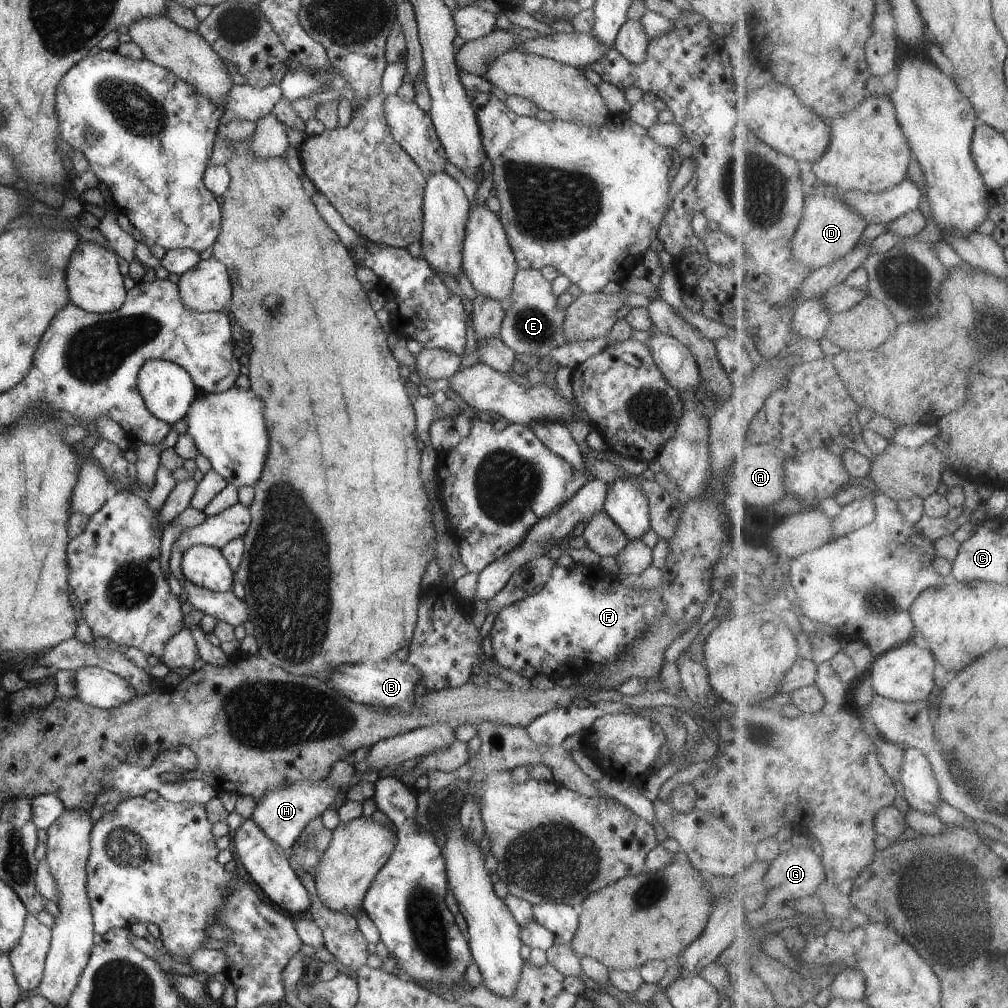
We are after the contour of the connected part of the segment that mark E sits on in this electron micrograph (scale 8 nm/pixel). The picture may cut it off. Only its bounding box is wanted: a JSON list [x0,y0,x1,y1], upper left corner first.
[499,269,566,358]

